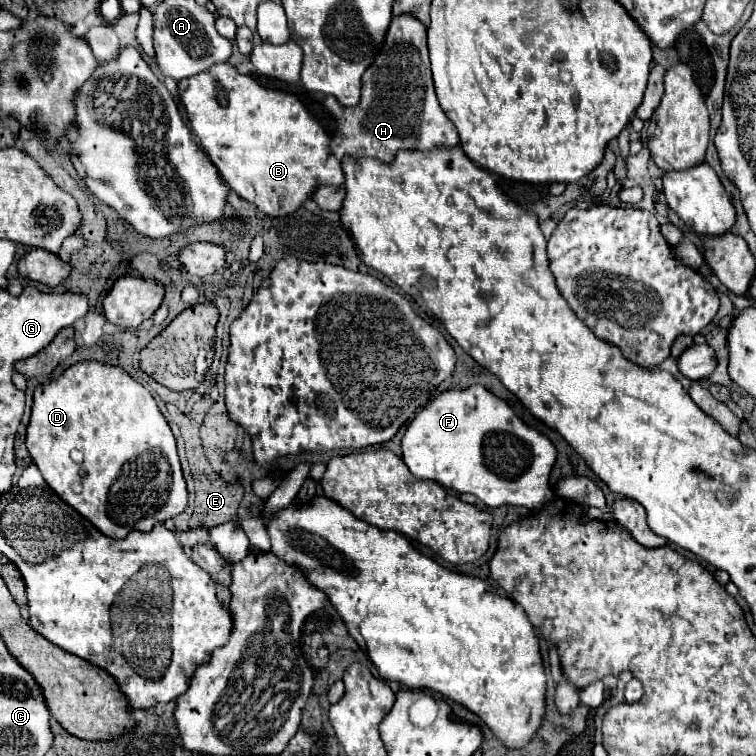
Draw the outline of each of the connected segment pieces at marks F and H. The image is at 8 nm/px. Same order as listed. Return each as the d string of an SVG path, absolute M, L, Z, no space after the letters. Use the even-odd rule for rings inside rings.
M469 386L465 390L447 390L439 394L411 420L403 434L403 462L407 464L411 474L423 480L439 482L441 486L459 494L473 494L487 508L511 504L539 510L541 506L553 502L557 498L557 492L549 486L549 474L555 464L555 456L555 446L547 436L525 426L507 406L507 402L493 396L483 386Z
M411 16L393 18L381 54L363 74L361 102L353 108L345 108L333 96L325 96L323 106L337 122L331 138L331 154L325 164L323 182L329 186L341 186L345 180L341 170L343 156L371 156L391 162L397 150L431 150L439 144L459 144L457 130L441 110L435 96L427 52L427 30L417 18Z

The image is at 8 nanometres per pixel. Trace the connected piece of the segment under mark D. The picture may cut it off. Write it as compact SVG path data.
M83 360L83 362L77 362L77 364L69 366L61 376L51 378L47 384L37 386L35 394L33 394L31 420L27 424L25 440L27 440L27 450L29 450L31 458L33 458L33 462L37 464L37 468L41 470L45 482L53 488L53 492L61 500L65 500L69 506L73 506L79 514L83 514L89 522L93 522L109 538L125 538L131 530L149 532L157 522L165 522L167 518L175 518L187 508L187 488L185 488L185 480L183 480L183 472L181 472L181 464L179 464L173 432L171 432L167 420L163 418L163 414L159 412L157 402L151 396L151 392L145 386L141 386L137 380L133 380L119 366L103 364L103 362L97 362L97 360Z

